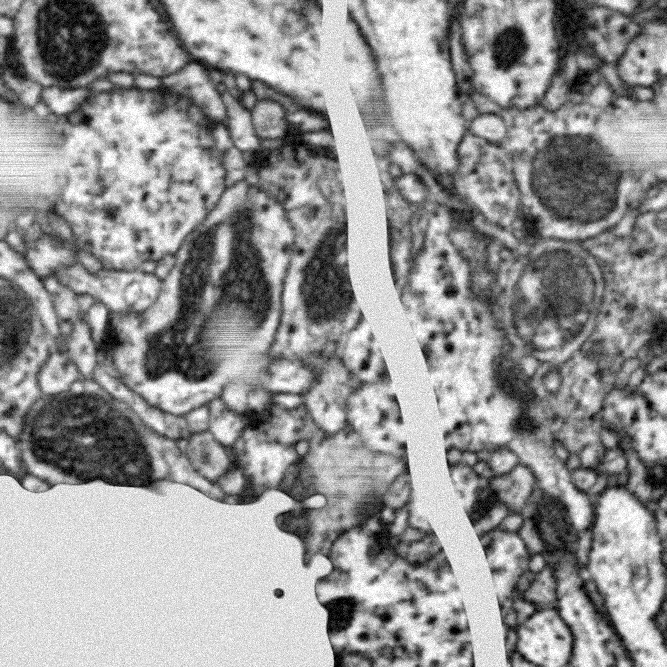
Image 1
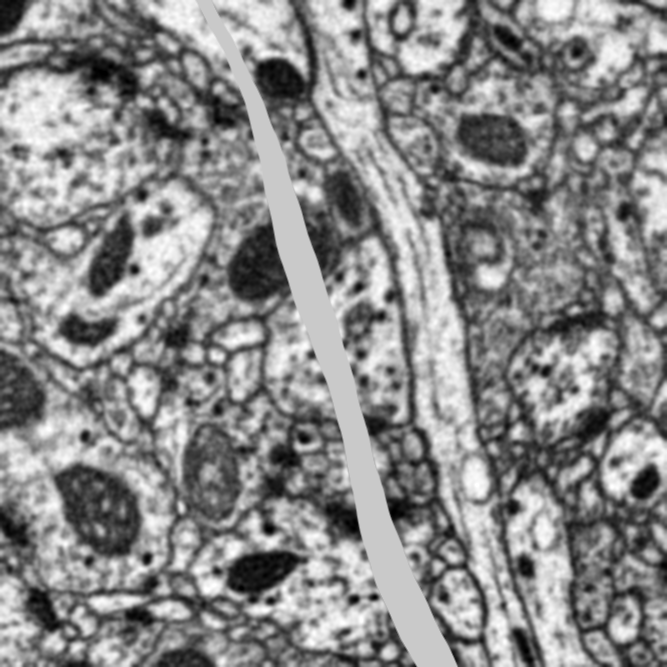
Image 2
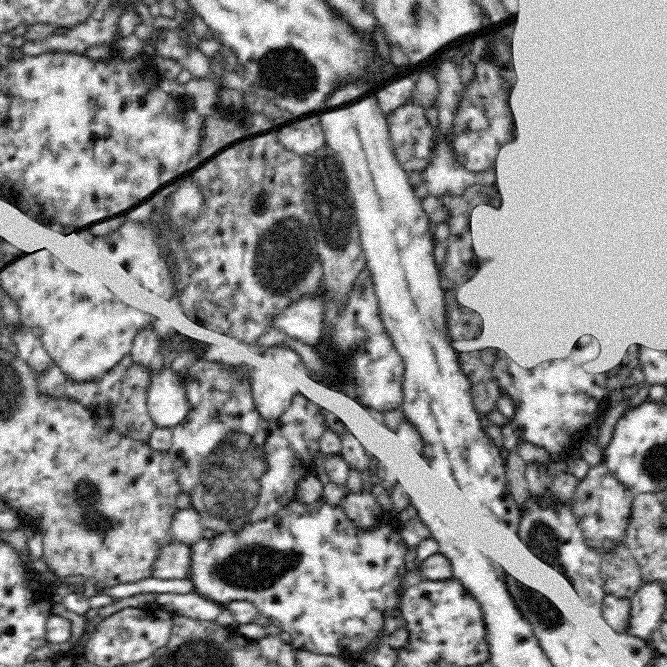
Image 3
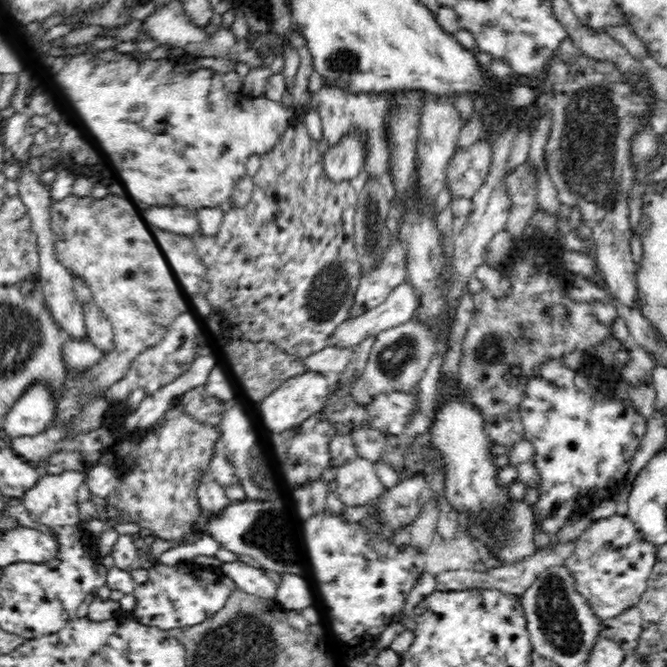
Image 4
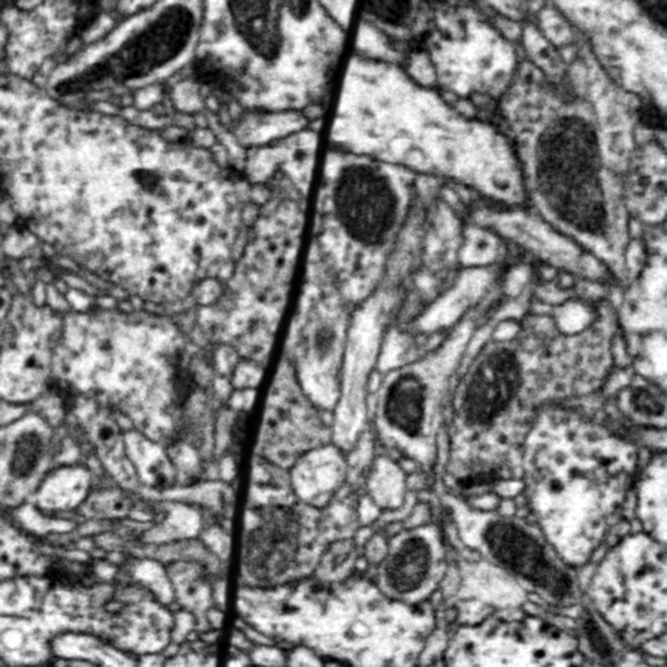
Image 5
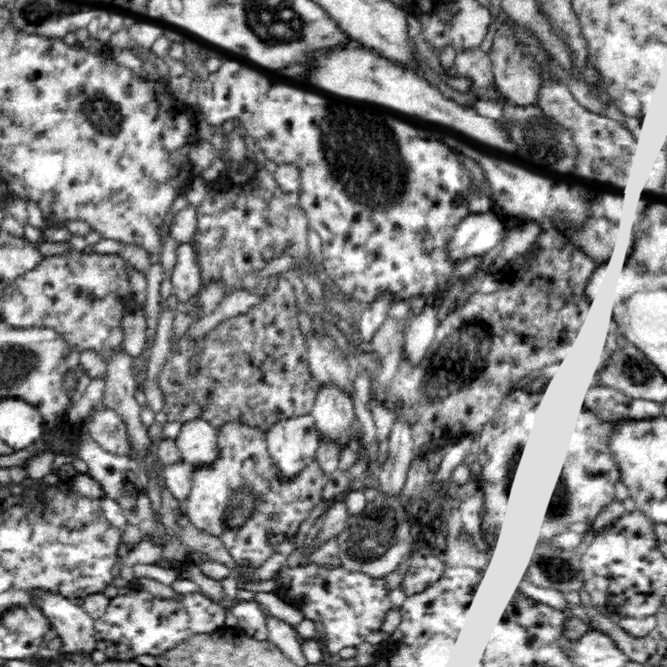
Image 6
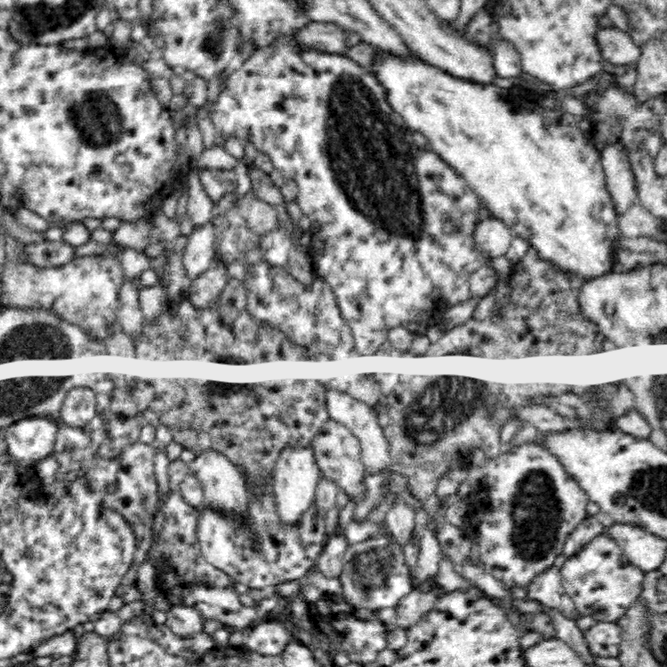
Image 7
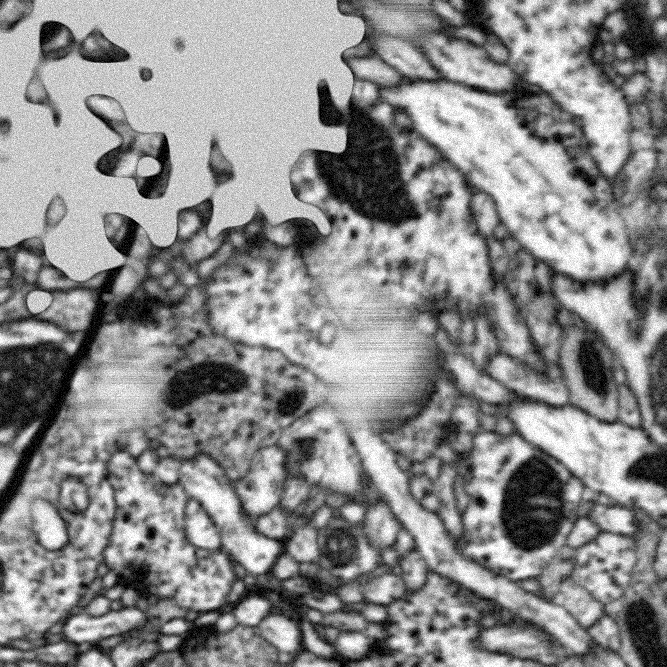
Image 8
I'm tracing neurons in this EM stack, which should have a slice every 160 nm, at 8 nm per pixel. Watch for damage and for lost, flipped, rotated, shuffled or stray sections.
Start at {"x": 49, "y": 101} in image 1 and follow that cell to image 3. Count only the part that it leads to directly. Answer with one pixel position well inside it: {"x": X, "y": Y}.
{"x": 100, "y": 28}

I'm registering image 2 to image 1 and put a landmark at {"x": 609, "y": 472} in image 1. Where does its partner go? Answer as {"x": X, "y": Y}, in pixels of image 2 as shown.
{"x": 524, "y": 431}

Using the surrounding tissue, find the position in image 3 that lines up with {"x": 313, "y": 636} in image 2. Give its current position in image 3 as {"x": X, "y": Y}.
{"x": 322, "y": 640}

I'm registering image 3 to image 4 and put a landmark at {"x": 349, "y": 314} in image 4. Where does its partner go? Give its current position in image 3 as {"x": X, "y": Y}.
{"x": 315, "y": 288}

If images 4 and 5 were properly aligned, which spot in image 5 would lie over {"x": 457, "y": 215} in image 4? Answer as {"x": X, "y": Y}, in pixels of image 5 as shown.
{"x": 460, "y": 252}

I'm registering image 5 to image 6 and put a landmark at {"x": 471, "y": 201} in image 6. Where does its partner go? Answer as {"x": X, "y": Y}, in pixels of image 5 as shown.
{"x": 484, "y": 251}

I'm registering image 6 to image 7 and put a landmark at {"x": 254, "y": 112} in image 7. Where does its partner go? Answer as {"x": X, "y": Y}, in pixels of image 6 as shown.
{"x": 245, "y": 112}

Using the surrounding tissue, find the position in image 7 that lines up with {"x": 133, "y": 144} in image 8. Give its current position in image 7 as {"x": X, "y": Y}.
{"x": 132, "y": 120}

